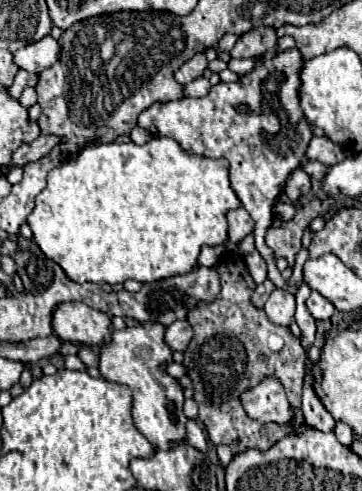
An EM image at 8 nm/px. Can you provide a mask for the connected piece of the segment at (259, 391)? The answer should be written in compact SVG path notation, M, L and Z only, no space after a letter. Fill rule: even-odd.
M268 376L258 386L242 394L242 406L252 420L288 424L292 420L292 408L288 406L284 388L276 378Z

